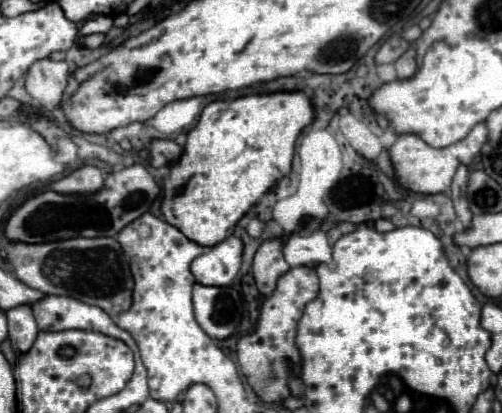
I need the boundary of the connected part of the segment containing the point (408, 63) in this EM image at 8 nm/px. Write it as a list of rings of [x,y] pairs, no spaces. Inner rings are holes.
[[[411,47],[409,51],[405,51],[397,61],[395,61],[395,67],[397,67],[397,75],[399,79],[407,79],[415,73],[417,69],[417,63],[415,63],[415,49]]]

